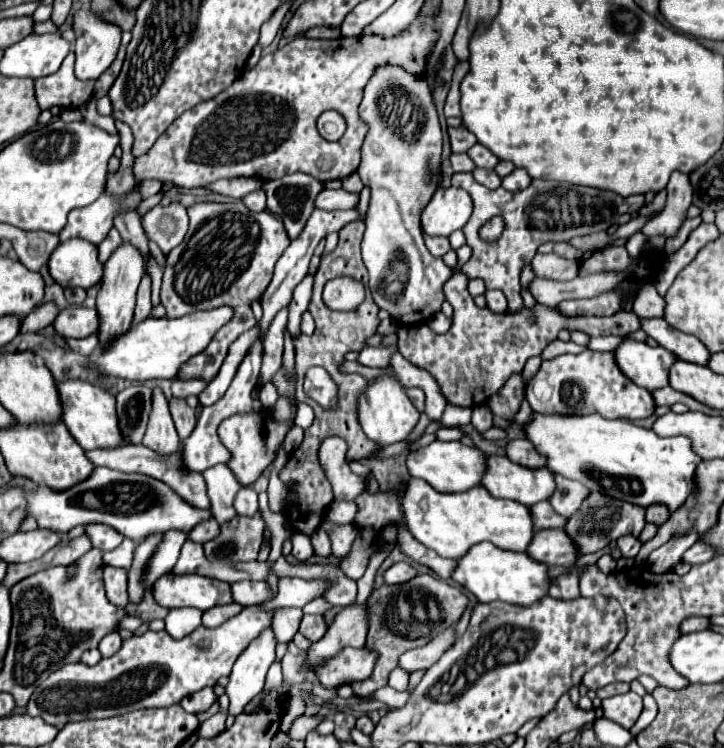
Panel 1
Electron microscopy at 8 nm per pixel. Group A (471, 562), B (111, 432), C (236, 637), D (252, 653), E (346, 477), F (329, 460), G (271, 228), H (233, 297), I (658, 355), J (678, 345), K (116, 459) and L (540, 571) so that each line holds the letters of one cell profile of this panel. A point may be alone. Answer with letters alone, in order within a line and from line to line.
A L
B
C
D
E F
G H
I
J
K

